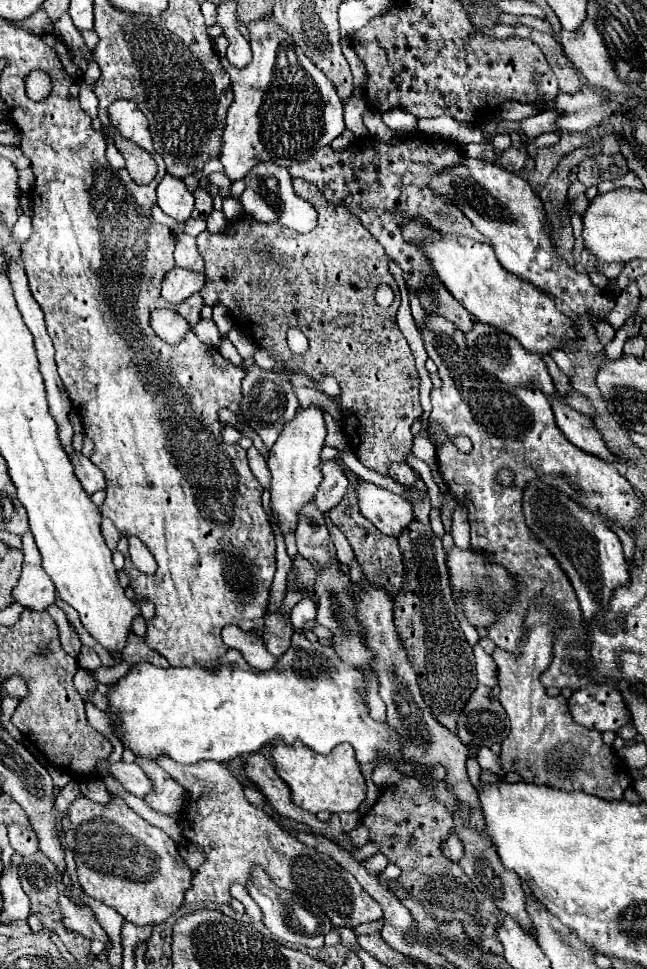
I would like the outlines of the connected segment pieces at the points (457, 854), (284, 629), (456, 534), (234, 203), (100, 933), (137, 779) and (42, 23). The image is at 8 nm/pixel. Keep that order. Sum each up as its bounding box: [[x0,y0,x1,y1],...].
[[442,832,464,862],[264,612,292,656],[451,505,470,548],[222,198,244,220],[60,894,106,940],[106,762,150,796],[18,10,54,32]]

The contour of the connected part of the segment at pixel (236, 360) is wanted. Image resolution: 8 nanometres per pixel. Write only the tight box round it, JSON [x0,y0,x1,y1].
[220,338,242,366]

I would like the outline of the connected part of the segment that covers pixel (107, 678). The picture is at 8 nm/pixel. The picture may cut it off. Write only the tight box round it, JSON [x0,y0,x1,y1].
[94,662,132,684]

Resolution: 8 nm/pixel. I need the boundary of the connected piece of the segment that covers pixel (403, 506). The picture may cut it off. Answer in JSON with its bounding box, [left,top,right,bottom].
[356,480,412,536]

